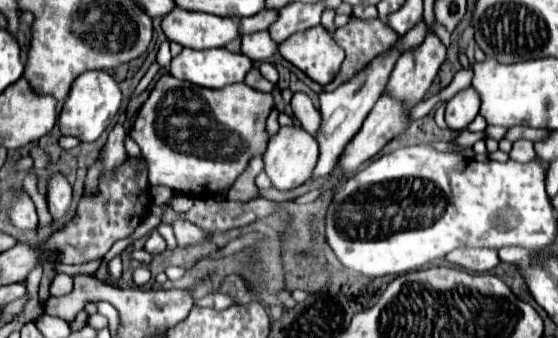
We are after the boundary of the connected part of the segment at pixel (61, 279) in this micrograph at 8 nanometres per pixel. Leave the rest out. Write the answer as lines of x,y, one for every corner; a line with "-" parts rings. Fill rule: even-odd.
58,274
50,286
50,294
52,296
66,296
72,292
72,276
66,274

